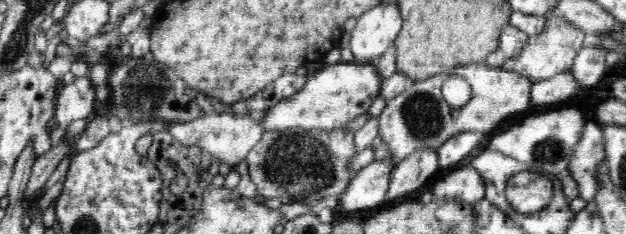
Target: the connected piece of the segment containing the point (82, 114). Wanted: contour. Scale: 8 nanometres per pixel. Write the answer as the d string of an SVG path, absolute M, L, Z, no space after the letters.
M89 76L76 77L72 83L64 85L60 94L57 96L55 104L56 125L53 130L48 132L49 138L53 141L62 139L66 133L67 127L76 120L88 119L94 111L94 102L96 101L96 89Z

